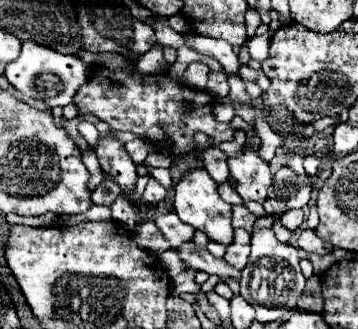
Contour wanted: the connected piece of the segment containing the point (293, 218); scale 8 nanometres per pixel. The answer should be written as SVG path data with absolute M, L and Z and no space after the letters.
M294 209L294 211L286 211L284 215L280 215L280 223L290 229L290 231L296 231L304 221L304 213L300 209Z

